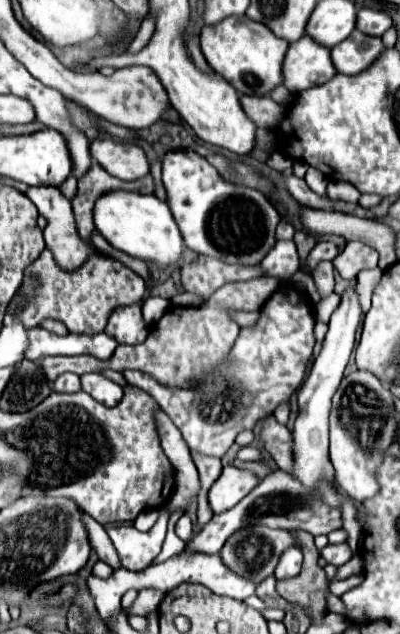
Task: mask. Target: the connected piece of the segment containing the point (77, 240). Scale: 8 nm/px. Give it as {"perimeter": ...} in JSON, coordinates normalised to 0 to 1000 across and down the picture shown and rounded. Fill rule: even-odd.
{"perimeter":[[[73,295],[68,311],[88,320],[98,336],[118,345],[118,358],[113,358],[108,371],[113,371],[118,393],[133,399],[138,415],[163,427],[193,427],[213,415],[213,409],[228,402],[233,390],[223,390],[193,368],[178,317],[143,295]]]}

